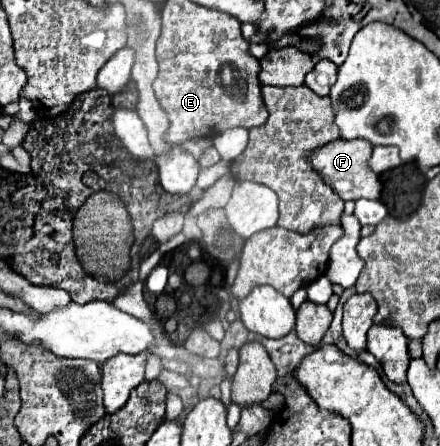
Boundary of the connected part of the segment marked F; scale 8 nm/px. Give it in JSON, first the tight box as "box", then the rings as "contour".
{"box":[311,139,381,201],"contour":[[[363,139],[355,141],[331,141],[323,145],[321,149],[315,149],[311,155],[311,167],[329,183],[337,195],[345,201],[357,201],[357,199],[379,199],[381,195],[381,183],[377,175],[369,169],[369,157],[371,157],[371,143]]]}

